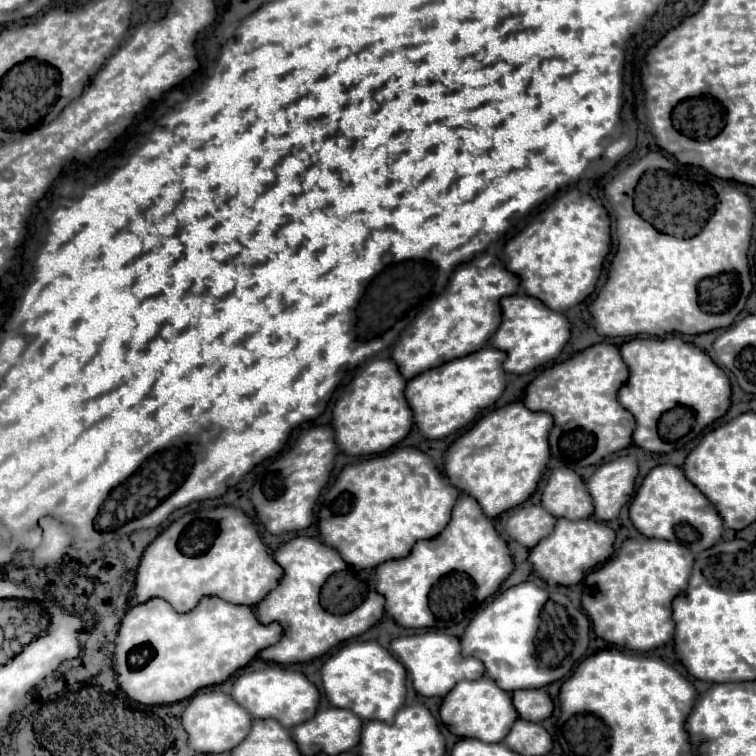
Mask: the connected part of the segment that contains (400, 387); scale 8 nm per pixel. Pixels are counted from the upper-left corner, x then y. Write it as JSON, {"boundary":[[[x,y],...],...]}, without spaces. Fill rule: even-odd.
{"boundary":[[[391,358],[371,360],[365,364],[333,406],[335,438],[343,452],[351,456],[381,454],[409,434],[413,410],[405,398],[405,384],[407,380],[401,376],[397,364]]]}

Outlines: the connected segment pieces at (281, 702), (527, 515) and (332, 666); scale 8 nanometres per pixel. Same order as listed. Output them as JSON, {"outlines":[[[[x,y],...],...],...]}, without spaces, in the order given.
{"outlines":[[[[269,666],[265,670],[255,670],[255,672],[241,674],[233,684],[233,694],[231,696],[237,704],[245,706],[245,710],[249,710],[249,714],[253,718],[277,718],[285,728],[293,728],[297,724],[313,718],[313,714],[317,712],[317,704],[319,704],[317,686],[303,672],[295,672],[295,670],[289,670],[289,668],[281,668],[281,666]]],[[[535,504],[535,506],[515,508],[505,528],[515,542],[533,548],[539,540],[551,534],[555,522],[557,518],[553,514],[549,514],[541,504]]],[[[377,640],[349,642],[341,646],[321,668],[327,698],[337,708],[353,710],[363,720],[393,722],[407,694],[407,670]]]]}

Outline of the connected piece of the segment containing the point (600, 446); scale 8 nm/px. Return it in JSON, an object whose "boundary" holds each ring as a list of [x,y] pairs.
{"boundary":[[[601,342],[601,344],[595,344],[595,346],[575,354],[573,358],[569,358],[563,364],[555,364],[551,368],[547,368],[529,384],[529,388],[525,392],[525,400],[523,400],[525,406],[529,410],[549,412],[555,418],[555,426],[549,436],[551,454],[553,454],[555,464],[579,470],[579,468],[597,464],[603,458],[611,456],[613,452],[619,452],[631,444],[631,436],[635,430],[635,418],[629,410],[625,410],[617,402],[617,392],[627,382],[627,378],[629,378],[629,370],[621,358],[619,348],[615,344]]]}

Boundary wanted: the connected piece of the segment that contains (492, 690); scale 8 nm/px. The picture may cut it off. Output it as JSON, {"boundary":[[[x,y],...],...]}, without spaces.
{"boundary":[[[483,676],[477,682],[459,682],[441,704],[441,720],[443,724],[457,736],[463,738],[479,738],[483,742],[503,742],[505,734],[509,734],[513,722],[519,718],[511,694],[501,690],[497,682]]]}

